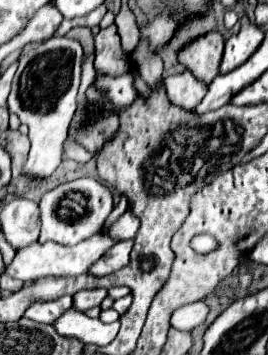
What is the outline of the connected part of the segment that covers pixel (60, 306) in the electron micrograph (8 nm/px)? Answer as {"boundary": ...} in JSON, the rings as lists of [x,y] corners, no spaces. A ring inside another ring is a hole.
{"boundary":[[[64,295],[56,301],[34,301],[24,311],[24,317],[34,319],[38,323],[52,323],[54,319],[58,319],[58,315],[62,315],[70,307],[72,307],[72,297],[70,295]]]}

